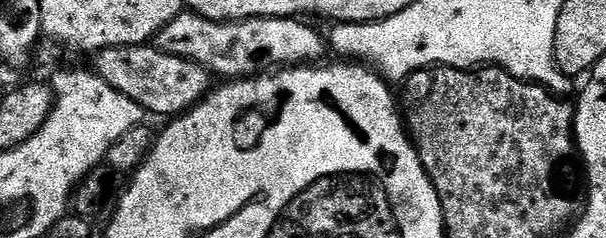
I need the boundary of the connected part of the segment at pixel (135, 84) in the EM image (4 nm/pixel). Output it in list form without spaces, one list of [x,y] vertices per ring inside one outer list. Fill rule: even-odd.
[[[128,44],[122,48],[105,48],[92,57],[92,71],[107,86],[127,94],[146,113],[154,112],[164,118],[176,118],[201,103],[211,91],[211,74],[203,66],[187,58],[175,58],[149,44]]]

